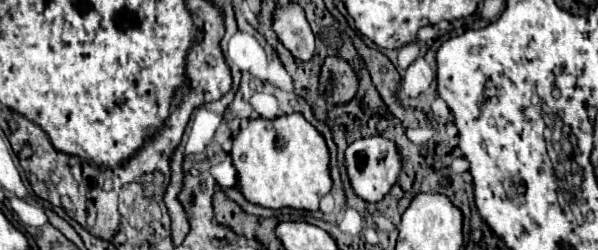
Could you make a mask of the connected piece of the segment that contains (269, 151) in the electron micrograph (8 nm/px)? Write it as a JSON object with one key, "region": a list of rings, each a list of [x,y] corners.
{"region":[[[302,114],[278,116],[274,120],[248,120],[248,124],[232,138],[230,158],[238,174],[236,188],[248,202],[264,208],[278,210],[290,206],[314,212],[318,210],[322,196],[332,188],[326,142]]]}

